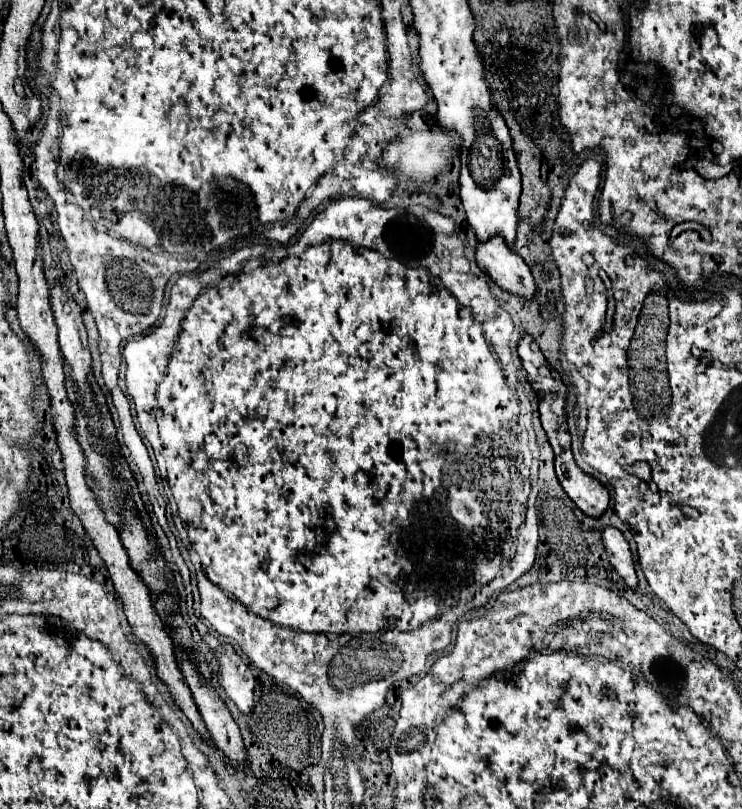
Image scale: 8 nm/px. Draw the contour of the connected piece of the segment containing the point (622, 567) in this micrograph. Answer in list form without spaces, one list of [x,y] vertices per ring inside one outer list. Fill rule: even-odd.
[[[606,526],[602,530],[602,542],[604,542],[604,550],[608,554],[610,564],[614,566],[614,570],[622,576],[622,580],[634,588],[638,584],[636,580],[636,570],[634,570],[634,562],[632,562],[632,554],[628,548],[626,538],[622,536],[622,532],[614,526]]]

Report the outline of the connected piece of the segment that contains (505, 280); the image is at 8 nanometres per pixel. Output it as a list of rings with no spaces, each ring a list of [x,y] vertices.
[[[492,236],[476,246],[476,264],[510,294],[528,298],[536,292],[530,268],[518,252],[504,242],[502,236]]]

